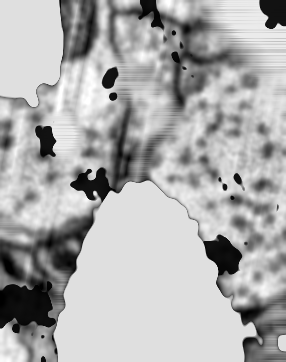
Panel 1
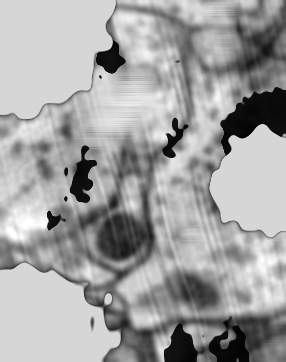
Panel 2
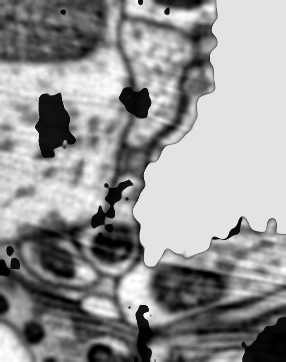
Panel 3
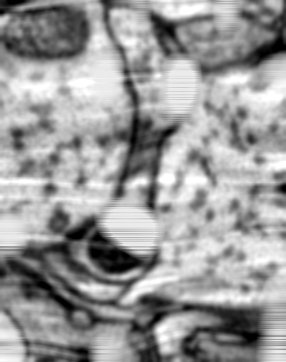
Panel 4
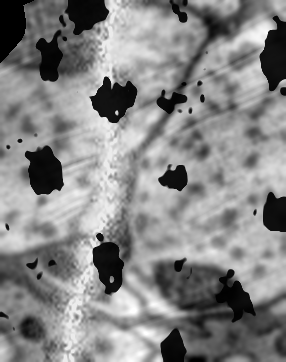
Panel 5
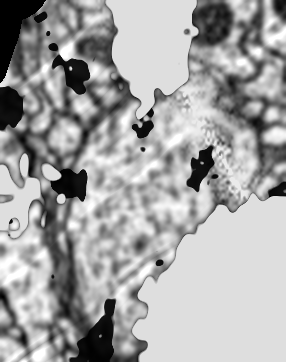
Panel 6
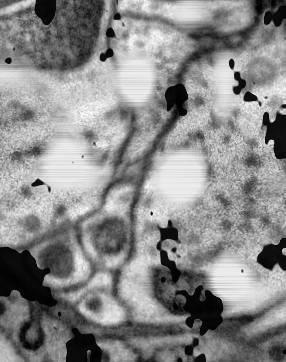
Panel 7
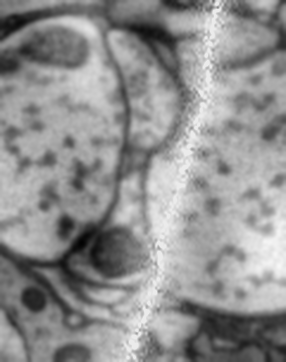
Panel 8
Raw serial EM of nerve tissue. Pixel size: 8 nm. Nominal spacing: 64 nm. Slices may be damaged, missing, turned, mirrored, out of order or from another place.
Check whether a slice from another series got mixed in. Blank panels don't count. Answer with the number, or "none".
6

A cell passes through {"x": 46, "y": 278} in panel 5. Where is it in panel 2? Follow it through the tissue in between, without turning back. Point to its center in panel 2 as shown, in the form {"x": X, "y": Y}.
{"x": 62, "y": 257}

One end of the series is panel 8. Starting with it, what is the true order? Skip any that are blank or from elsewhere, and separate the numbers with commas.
8, 4, 2, 1, 3, 7, 5

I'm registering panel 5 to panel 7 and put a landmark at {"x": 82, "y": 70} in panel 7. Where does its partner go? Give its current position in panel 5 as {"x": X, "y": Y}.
{"x": 86, "y": 76}

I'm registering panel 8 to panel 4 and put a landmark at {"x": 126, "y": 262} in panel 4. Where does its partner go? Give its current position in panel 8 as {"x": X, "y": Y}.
{"x": 124, "y": 266}

